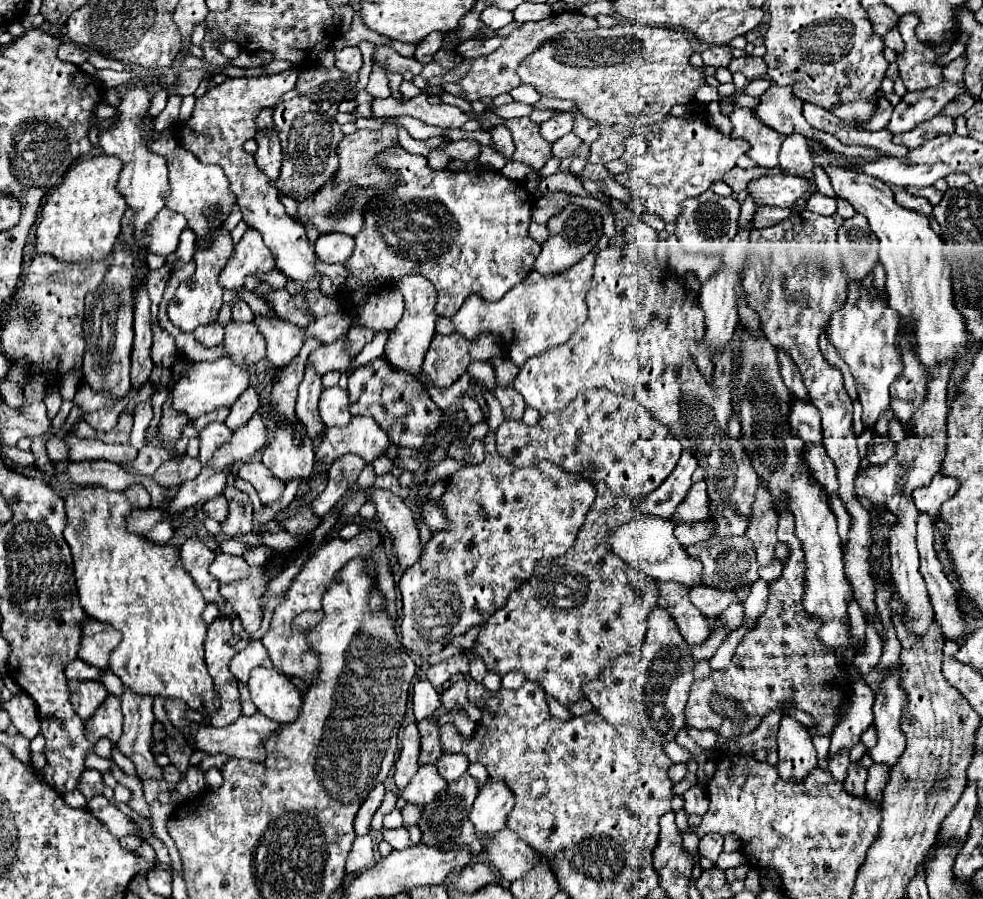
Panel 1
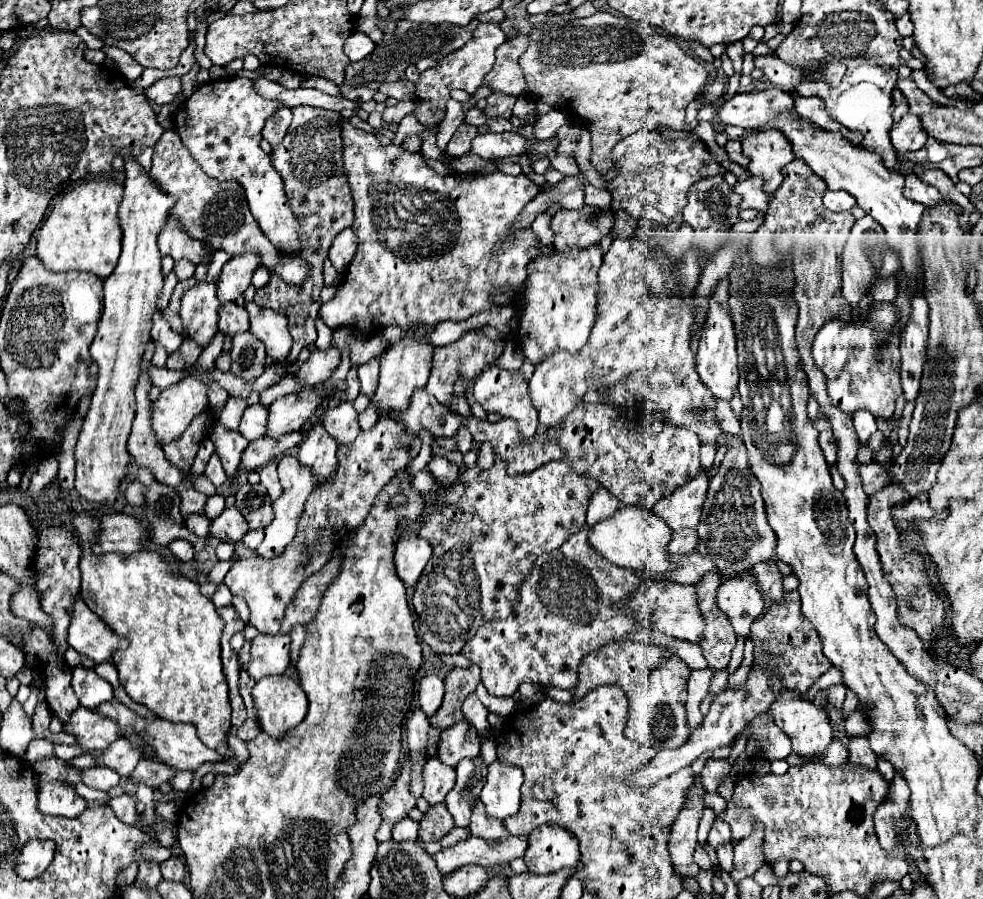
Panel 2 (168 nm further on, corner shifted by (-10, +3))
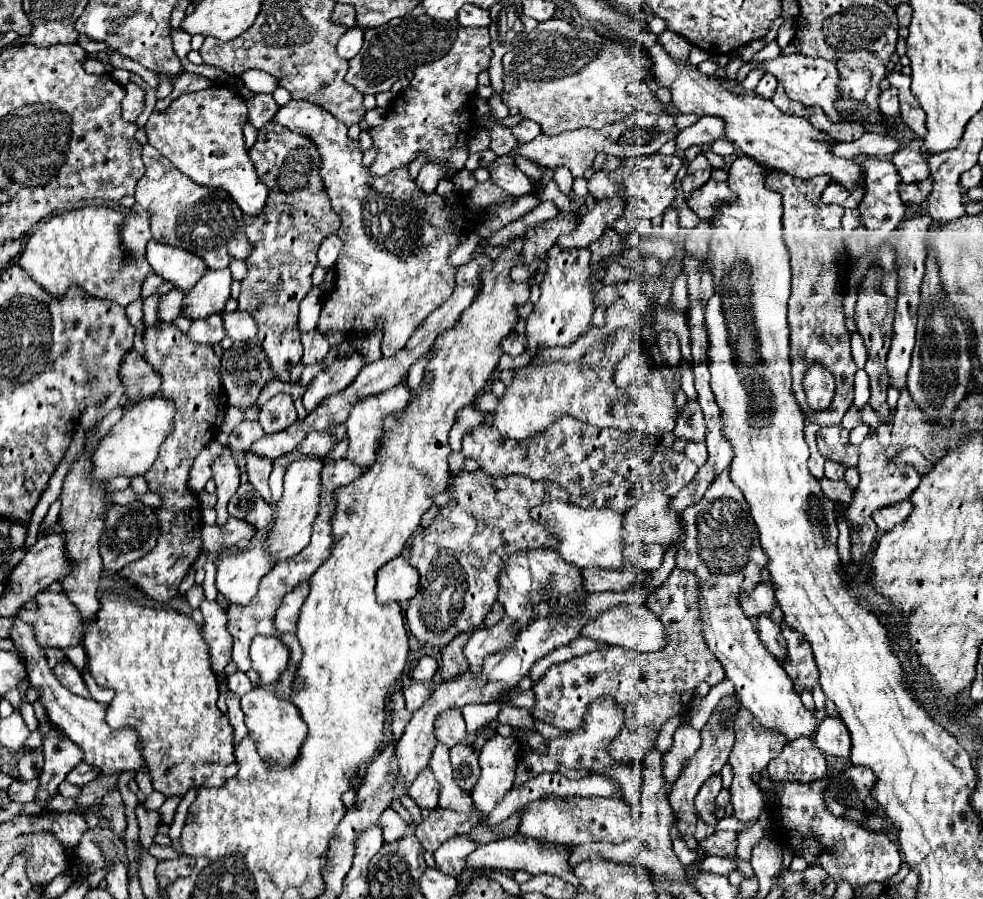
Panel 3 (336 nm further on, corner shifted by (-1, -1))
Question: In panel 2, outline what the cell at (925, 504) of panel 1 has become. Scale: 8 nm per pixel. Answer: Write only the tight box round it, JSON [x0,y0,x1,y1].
[892,493,948,523]

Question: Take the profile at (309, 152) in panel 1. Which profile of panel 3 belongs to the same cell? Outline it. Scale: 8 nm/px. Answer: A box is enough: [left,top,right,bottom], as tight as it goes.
[239,123,341,377]

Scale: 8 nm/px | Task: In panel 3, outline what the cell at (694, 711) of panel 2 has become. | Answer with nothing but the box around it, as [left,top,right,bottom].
[663,725,701,785]

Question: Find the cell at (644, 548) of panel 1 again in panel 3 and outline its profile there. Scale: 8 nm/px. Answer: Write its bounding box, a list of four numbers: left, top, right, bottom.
[531,501,623,569]

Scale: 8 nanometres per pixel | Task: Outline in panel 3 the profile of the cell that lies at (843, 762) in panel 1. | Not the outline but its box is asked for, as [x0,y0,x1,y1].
[767,737,827,785]

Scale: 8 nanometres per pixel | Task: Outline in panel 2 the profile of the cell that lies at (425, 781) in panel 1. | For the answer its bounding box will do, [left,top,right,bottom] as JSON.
[422,757,456,805]

